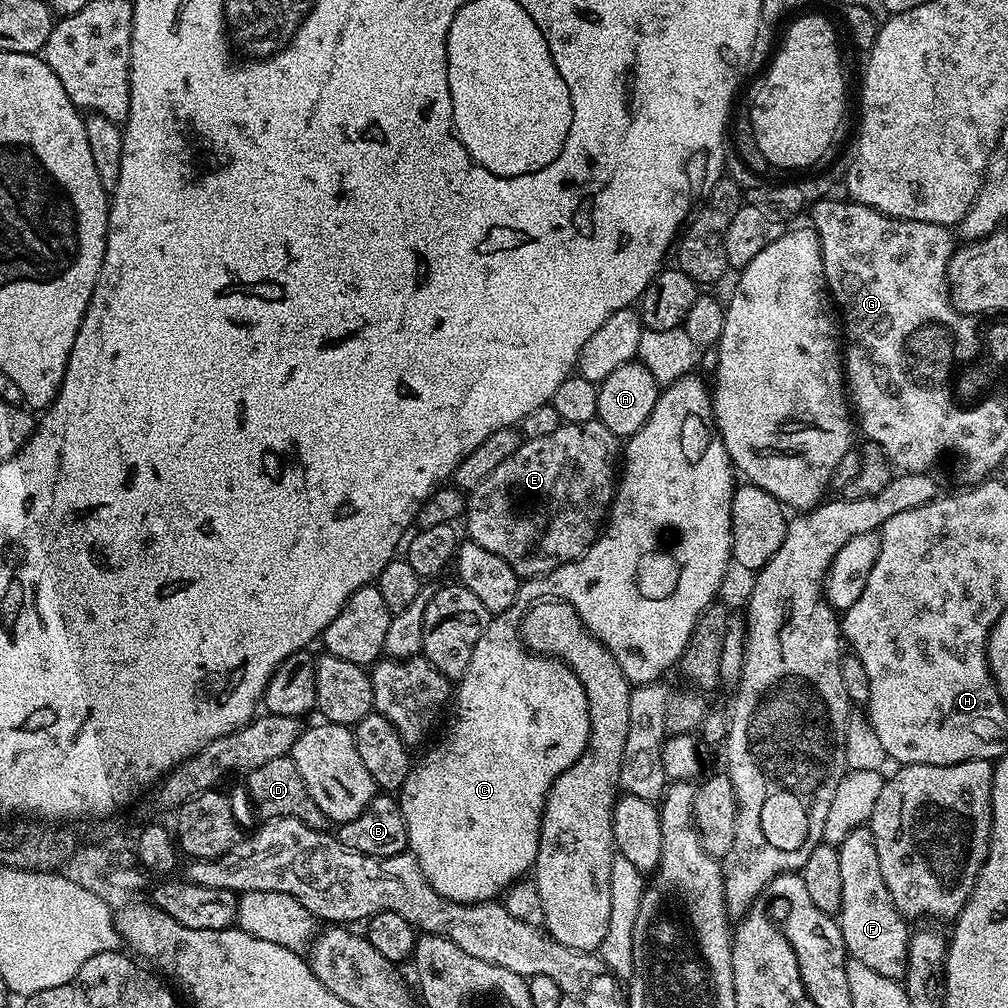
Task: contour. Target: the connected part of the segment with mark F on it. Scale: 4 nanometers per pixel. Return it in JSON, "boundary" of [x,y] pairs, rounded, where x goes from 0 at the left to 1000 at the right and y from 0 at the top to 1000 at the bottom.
{"boundary":[[[854,819],[839,827],[831,839],[831,855],[835,863],[835,895],[831,916],[840,947],[855,954],[855,958],[863,958],[863,962],[868,962],[870,966],[892,973],[900,960],[903,921],[900,921],[902,918],[898,910],[890,905],[879,877],[875,875],[864,820]]]}

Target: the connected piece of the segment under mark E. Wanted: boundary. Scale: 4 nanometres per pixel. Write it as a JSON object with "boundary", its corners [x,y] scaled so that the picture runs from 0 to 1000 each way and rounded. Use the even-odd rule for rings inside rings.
{"boundary":[[[593,415],[576,421],[557,420],[556,425],[550,427],[550,431],[542,431],[542,435],[521,436],[516,444],[498,458],[498,462],[490,465],[490,470],[467,485],[462,496],[467,539],[478,542],[478,546],[486,546],[486,550],[494,550],[494,554],[503,558],[517,573],[539,572],[554,562],[572,556],[596,531],[597,517],[607,503],[616,456],[616,438]],[[551,520],[560,532],[528,532]]]}

